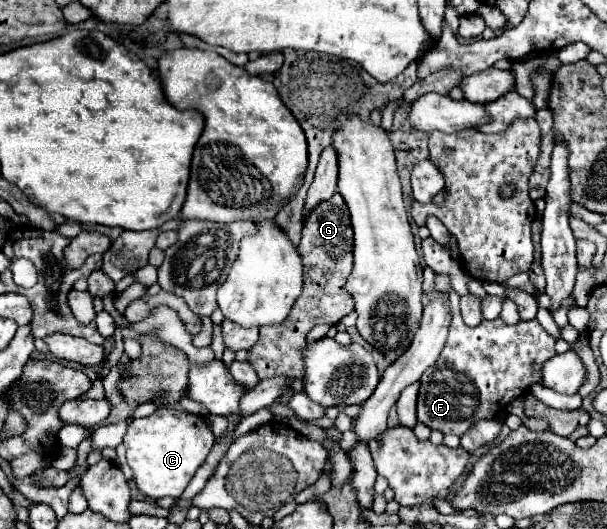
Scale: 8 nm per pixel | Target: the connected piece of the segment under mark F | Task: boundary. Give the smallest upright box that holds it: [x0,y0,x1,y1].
[416,290,556,436]

